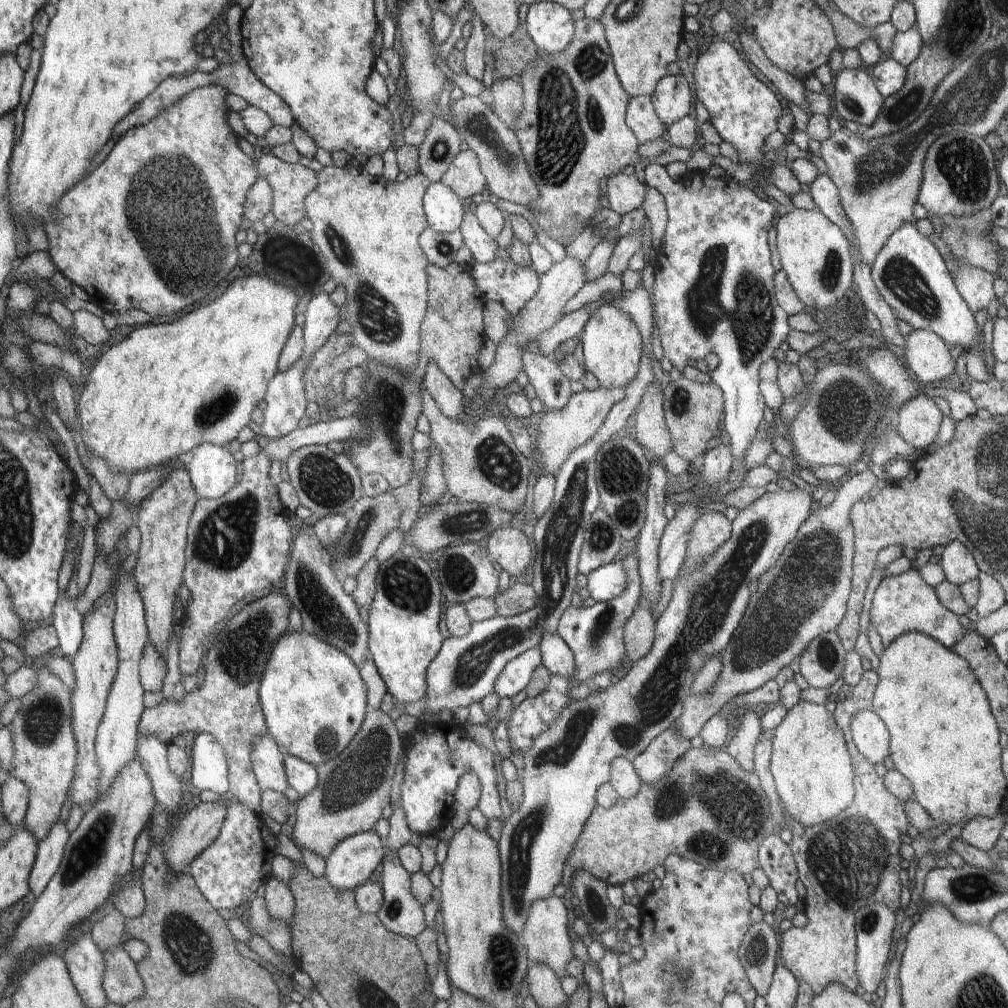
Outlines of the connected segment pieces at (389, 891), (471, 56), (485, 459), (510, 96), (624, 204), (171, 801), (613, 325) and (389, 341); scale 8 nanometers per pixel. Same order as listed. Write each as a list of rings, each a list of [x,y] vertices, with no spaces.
[[[386,848],[383,864],[384,872],[381,887],[383,902],[376,916],[387,930],[396,935],[414,939],[427,928],[424,920],[424,906],[411,894],[409,873],[401,866],[397,854]]]
[[[474,13],[472,21],[472,35],[468,40],[466,52],[464,52],[466,63],[465,72],[472,78],[482,81],[485,72],[485,35],[484,24],[479,20],[479,17]]]
[[[421,386],[421,400],[423,401],[423,414],[428,419],[430,423],[430,427],[432,431],[429,433],[431,440],[433,441],[434,448],[436,448],[441,455],[442,460],[442,469],[443,469],[443,476],[445,479],[445,484],[447,490],[454,495],[454,497],[459,498],[460,501],[466,503],[477,503],[492,507],[497,507],[502,511],[508,513],[518,513],[520,512],[525,504],[526,495],[528,494],[528,480],[530,480],[530,475],[532,474],[532,468],[530,466],[530,460],[526,459],[521,453],[520,450],[516,447],[514,443],[512,434],[510,430],[507,428],[505,424],[504,418],[495,418],[492,417],[490,414],[488,416],[482,416],[477,421],[472,421],[471,423],[467,423],[466,421],[458,420],[455,421],[454,419],[448,419],[442,412],[437,408],[437,405],[434,403],[434,400],[431,398],[431,395]]]
[[[518,78],[496,80],[490,88],[492,93],[492,103],[490,108],[510,129],[516,129],[513,123],[523,110],[523,91],[518,82]]]
[[[622,171],[612,175],[606,184],[608,204],[621,217],[642,207],[647,184],[642,185],[635,174],[627,176]]]
[[[137,734],[137,758],[149,777],[153,796],[162,807],[176,811],[178,804],[183,804],[179,778],[169,768],[167,744],[156,736]]]
[[[601,305],[581,332],[587,371],[598,379],[600,387],[624,387],[635,380],[643,352],[643,339],[631,317],[615,305]]]
[[[334,165],[323,167],[316,177],[317,188],[304,200],[307,217],[312,221],[311,240],[326,260],[330,279],[346,291],[346,302],[341,310],[343,318],[352,327],[348,336],[368,358],[393,366],[410,376],[417,365],[419,333],[428,309],[428,276],[425,269],[429,263],[421,250],[419,235],[429,228],[423,199],[431,183],[420,172],[404,182],[389,182],[349,165],[344,168]]]

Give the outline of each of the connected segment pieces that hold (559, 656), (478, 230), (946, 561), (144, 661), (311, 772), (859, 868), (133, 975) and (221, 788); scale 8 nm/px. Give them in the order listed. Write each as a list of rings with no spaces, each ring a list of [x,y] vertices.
[[[544,634],[537,648],[541,653],[541,662],[551,675],[564,679],[572,679],[575,676],[575,659],[558,634]]]
[[[470,212],[463,215],[463,222],[459,229],[463,242],[472,252],[474,261],[488,263],[496,259],[498,250],[497,242],[492,239],[478,223],[477,217]]]
[[[950,542],[940,554],[940,567],[947,582],[960,587],[978,577],[981,572],[972,554],[960,542]]]
[[[147,643],[139,661],[139,678],[143,690],[152,693],[160,691],[167,673],[167,661],[154,649],[151,643]]]
[[[283,754],[283,764],[287,782],[296,790],[300,798],[307,796],[318,786],[318,774],[316,768],[290,754]]]
[[[868,670],[863,673],[861,682],[853,688],[848,698],[834,700],[835,712],[833,718],[840,728],[847,750],[849,751],[853,765],[853,786],[855,789],[854,801],[850,808],[832,822],[820,824],[814,827],[802,827],[793,819],[787,818],[784,828],[792,831],[792,841],[788,844],[795,866],[798,866],[797,878],[806,887],[806,897],[802,900],[805,908],[802,910],[808,917],[808,924],[804,928],[796,928],[784,932],[780,954],[784,967],[792,972],[792,975],[800,982],[806,982],[814,995],[820,995],[826,986],[837,983],[845,990],[855,993],[860,991],[856,973],[856,938],[855,938],[855,915],[864,906],[872,903],[883,903],[889,910],[896,914],[901,908],[901,884],[899,873],[901,855],[900,846],[906,837],[906,828],[909,823],[904,815],[901,801],[895,798],[883,784],[880,776],[875,772],[872,765],[853,744],[849,728],[852,718],[863,709],[871,709],[873,695],[878,688],[880,677],[877,671]]]
[[[122,946],[103,952],[105,972],[101,986],[109,1002],[126,1005],[143,996],[143,981],[137,966]]]
[[[198,733],[192,750],[192,785],[223,797],[229,790],[229,771],[222,746],[209,733]]]

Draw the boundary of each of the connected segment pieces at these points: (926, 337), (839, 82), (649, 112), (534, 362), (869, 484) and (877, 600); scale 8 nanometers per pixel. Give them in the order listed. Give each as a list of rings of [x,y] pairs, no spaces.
[[[915,330],[905,336],[907,352],[901,357],[908,370],[921,384],[938,385],[956,371],[956,362],[952,360],[948,347],[931,331]]]
[[[842,69],[842,72],[836,76],[836,84],[834,84],[836,96],[834,96],[834,112],[835,116],[845,122],[852,121],[858,123],[863,128],[870,128],[878,118],[878,114],[882,111],[885,98],[880,95],[876,89],[871,77],[859,69]]]
[[[647,95],[629,98],[625,122],[639,145],[659,140],[667,130],[655,112],[651,96]]]
[[[528,348],[521,350],[521,362],[529,384],[534,387],[545,411],[565,408],[573,394],[571,382],[562,375],[554,362],[548,356],[533,354]]]
[[[872,469],[861,474],[853,471],[853,475],[842,486],[838,485],[839,489],[834,502],[826,508],[819,507],[818,510],[812,512],[801,525],[800,533],[784,548],[781,558],[778,558],[776,564],[760,576],[760,584],[756,592],[751,594],[742,621],[722,652],[722,671],[711,694],[691,695],[684,702],[681,716],[674,726],[685,740],[690,741],[699,736],[703,725],[715,716],[724,704],[732,701],[736,696],[744,696],[746,693],[760,689],[766,682],[774,681],[780,670],[801,656],[816,636],[838,629],[847,610],[853,576],[855,535],[850,519],[851,511],[865,494],[874,493],[879,485],[878,477]]]
[[[916,569],[908,570],[902,575],[885,576],[872,598],[870,624],[885,647],[904,634],[921,633],[926,637],[934,638],[934,641],[941,643],[946,649],[950,649],[968,632],[976,632],[976,626],[968,630],[960,625],[958,616],[939,602],[934,588],[922,581]]]

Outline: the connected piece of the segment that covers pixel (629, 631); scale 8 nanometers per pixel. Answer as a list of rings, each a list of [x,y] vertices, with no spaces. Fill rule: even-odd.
[[[639,602],[623,629],[626,659],[640,661],[654,645],[655,618],[648,606]]]

